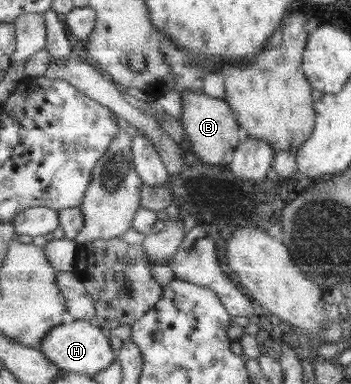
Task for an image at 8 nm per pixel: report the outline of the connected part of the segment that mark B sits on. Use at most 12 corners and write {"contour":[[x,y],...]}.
{"contour":[[185,89],[182,123],[190,155],[223,164],[243,141],[225,99]]}

